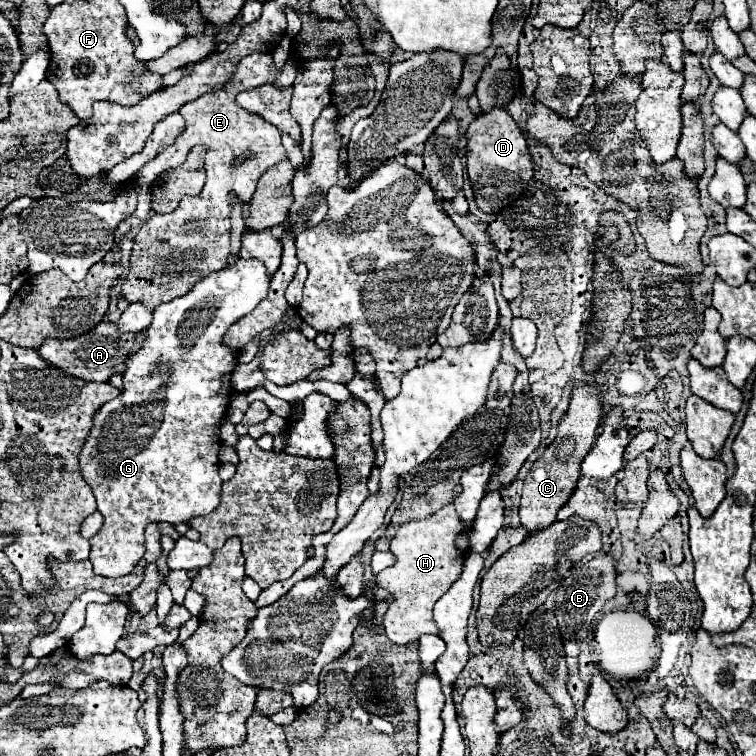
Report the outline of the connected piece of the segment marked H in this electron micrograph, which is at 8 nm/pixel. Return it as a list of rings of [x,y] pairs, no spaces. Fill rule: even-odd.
[[[453,504],[441,508],[425,520],[411,520],[403,524],[391,540],[391,552],[395,564],[377,574],[377,586],[387,590],[391,600],[383,616],[383,628],[391,642],[409,644],[423,634],[437,634],[433,622],[433,604],[449,590],[455,578],[459,578],[465,552],[457,550],[455,536],[463,524],[455,514]]]

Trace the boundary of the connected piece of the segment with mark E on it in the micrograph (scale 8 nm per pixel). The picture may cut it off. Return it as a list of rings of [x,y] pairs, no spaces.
[[[255,52],[241,58],[233,78],[229,78],[229,82],[225,82],[223,88],[203,94],[195,102],[181,106],[179,114],[185,118],[185,134],[177,136],[177,142],[173,142],[173,146],[165,146],[163,152],[159,152],[153,160],[149,160],[135,174],[133,180],[138,185],[150,185],[159,174],[180,166],[193,146],[205,146],[207,184],[203,186],[199,196],[185,196],[173,212],[153,214],[141,226],[141,230],[133,240],[131,268],[121,286],[121,294],[127,302],[145,302],[145,306],[153,310],[163,302],[185,296],[205,276],[225,268],[229,256],[229,230],[231,230],[229,192],[233,190],[241,194],[243,190],[241,182],[245,180],[245,174],[243,178],[235,176],[235,156],[247,154],[247,178],[251,178],[253,184],[245,186],[243,194],[249,196],[251,190],[255,192],[261,174],[287,158],[279,130],[273,124],[265,122],[261,116],[249,114],[247,110],[237,106],[235,96],[239,90],[251,90],[261,84],[275,84],[281,88],[291,86],[295,76],[297,76],[295,66],[285,64],[283,68],[277,68],[271,54]]]

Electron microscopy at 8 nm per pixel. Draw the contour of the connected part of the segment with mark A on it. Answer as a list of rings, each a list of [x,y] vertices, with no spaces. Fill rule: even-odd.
[[[101,322],[89,332],[87,336],[77,336],[71,340],[45,340],[43,346],[39,348],[41,358],[49,362],[51,366],[57,366],[69,376],[75,378],[85,378],[85,380],[95,380],[95,382],[105,382],[113,372],[123,374],[125,372],[125,358],[141,348],[141,342],[145,340],[143,332],[137,334],[121,334],[115,324],[111,322]]]

